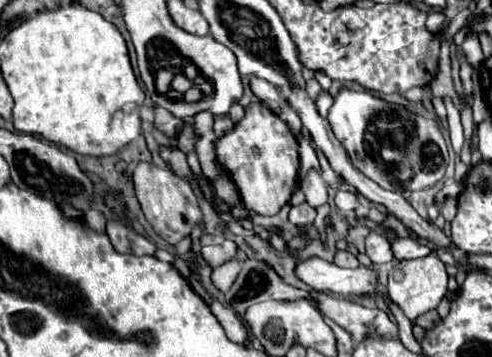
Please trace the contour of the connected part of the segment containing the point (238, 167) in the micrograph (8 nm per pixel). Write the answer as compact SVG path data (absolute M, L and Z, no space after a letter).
M251 103L245 109L245 119L241 119L233 131L223 135L217 141L217 161L219 165L229 173L233 183L237 185L241 193L241 201L249 211L255 211L259 215L277 215L279 209L291 199L291 193L297 189L297 171L299 171L299 143L291 129L281 121L271 109L267 109L263 103Z

